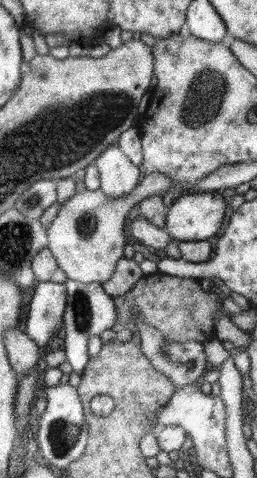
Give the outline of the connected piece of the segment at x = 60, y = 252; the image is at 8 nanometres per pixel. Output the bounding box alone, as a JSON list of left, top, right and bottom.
[46,172,172,284]

